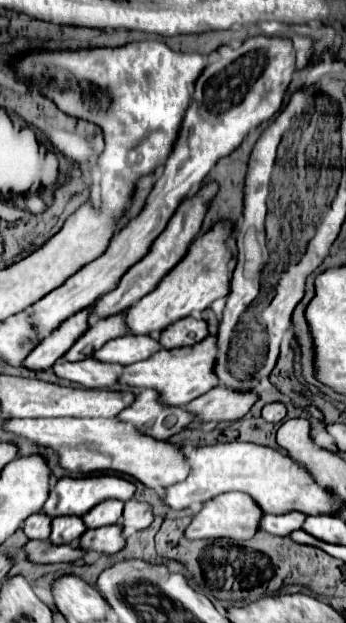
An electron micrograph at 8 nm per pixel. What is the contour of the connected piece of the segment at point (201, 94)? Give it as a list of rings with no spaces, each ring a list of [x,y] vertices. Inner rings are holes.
[[[259,35],[247,39],[237,49],[221,45],[217,53],[219,59],[207,65],[195,81],[195,91],[181,121],[177,141],[163,165],[163,171],[153,191],[147,197],[145,209],[111,239],[107,251],[101,257],[87,263],[61,287],[57,287],[33,305],[31,319],[41,339],[57,329],[67,317],[89,307],[105,293],[113,291],[125,271],[141,257],[145,257],[151,243],[167,227],[167,221],[179,207],[181,199],[189,195],[191,189],[197,189],[211,171],[211,167],[221,157],[227,157],[251,129],[259,127],[263,121],[269,121],[279,111],[285,91],[295,73],[295,49],[291,39]]]

